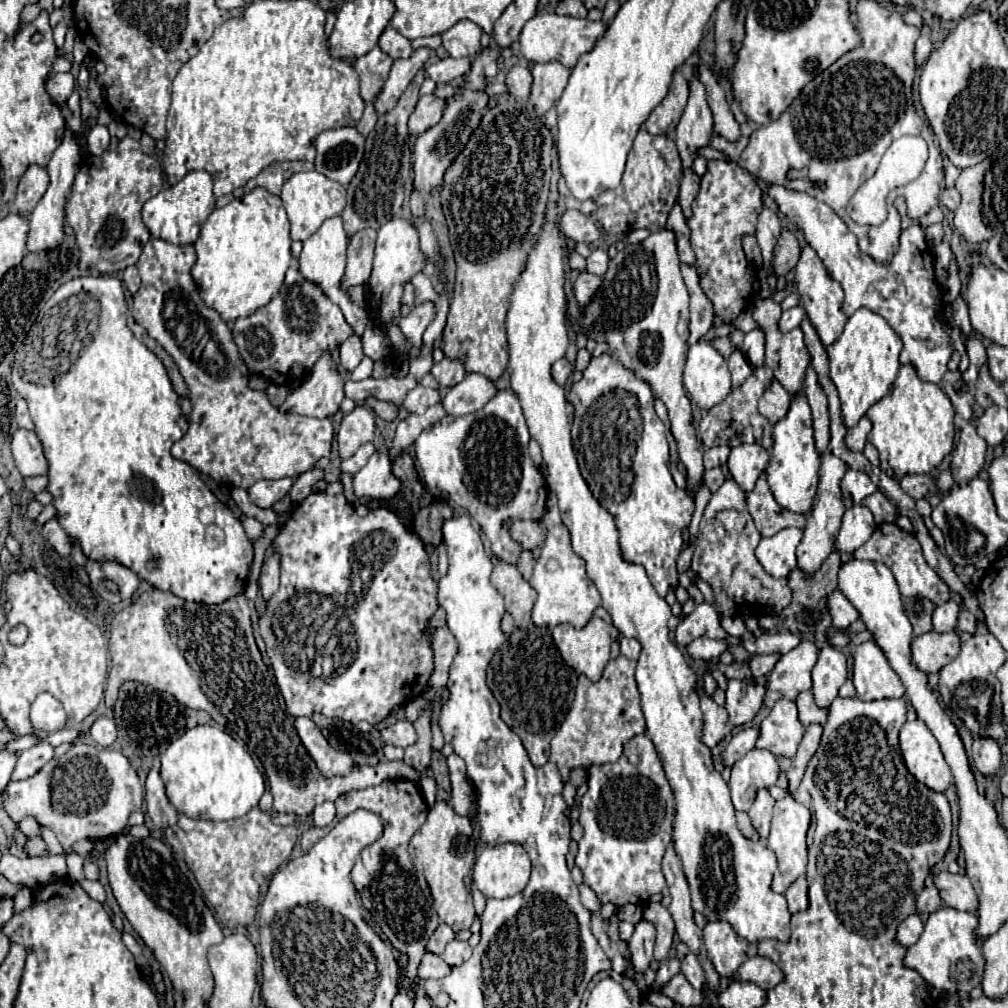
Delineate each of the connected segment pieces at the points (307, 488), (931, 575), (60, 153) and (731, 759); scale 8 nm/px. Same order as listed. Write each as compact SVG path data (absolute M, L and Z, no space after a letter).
M313 468L313 470L309 470L309 472L303 472L303 474L295 480L295 484L293 484L291 492L289 492L293 504L299 504L301 500L305 500L305 498L309 496L313 484L319 482L321 478L323 478L323 470L321 470L321 468Z
M881 524L875 528L873 536L853 552L853 556L857 560L871 560L871 562L883 562L891 568L901 596L913 596L913 598L927 598L933 604L943 604L945 600L949 600L949 586L941 580L941 576L925 562L923 552L921 552L921 544L919 540L909 534L903 532L897 524Z
M65 128L61 146L53 152L53 156L51 156L51 160L47 164L47 172L49 172L51 184L49 184L45 196L39 200L39 204L35 206L35 210L29 216L29 222L31 222L29 240L27 240L27 250L29 252L43 252L43 254L47 254L47 252L51 252L51 250L61 246L61 242L65 238L65 232L63 232L65 206L67 206L67 198L71 194L73 182L75 182L75 176L77 176L77 170L79 170L79 162L81 162L81 156L79 156L79 134L75 134L71 128Z
M755 728L739 730L739 732L731 738L731 742L725 746L725 750L721 752L723 766L731 768L741 756L745 756L749 750L755 748L755 740L757 740L757 730L755 730Z

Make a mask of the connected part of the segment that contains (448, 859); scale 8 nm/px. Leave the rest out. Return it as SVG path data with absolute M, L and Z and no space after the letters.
M437 802L429 810L425 824L411 838L409 854L415 856L413 860L423 866L423 874L433 896L433 908L437 910L439 920L449 924L453 932L469 930L475 918L473 896L469 890L469 868L475 862L475 840L471 818L455 814L447 802Z

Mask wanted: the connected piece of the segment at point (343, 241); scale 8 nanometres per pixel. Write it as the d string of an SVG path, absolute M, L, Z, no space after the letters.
M333 216L329 220L323 222L323 226L303 242L303 252L299 256L299 270L301 274L309 280L309 282L315 282L317 286L323 288L323 292L343 310L345 314L345 320L349 322L349 326L355 330L355 334L363 334L367 322L369 322L369 314L365 308L353 304L349 300L349 296L345 296L341 292L341 288L337 288L343 272L345 272L345 248L347 248L347 232L343 230L343 220L341 216Z

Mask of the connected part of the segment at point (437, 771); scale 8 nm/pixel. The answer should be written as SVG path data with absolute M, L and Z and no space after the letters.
M433 752L433 758L431 758L431 776L435 778L437 786L441 786L445 792L451 792L449 770L447 770L447 762L445 762L445 756L443 756L441 752Z

